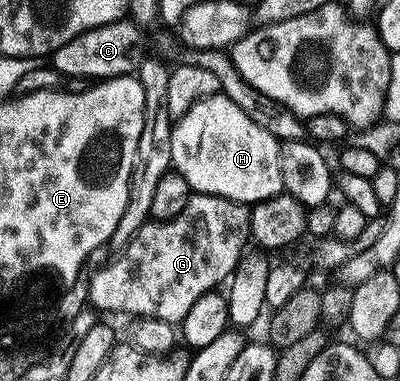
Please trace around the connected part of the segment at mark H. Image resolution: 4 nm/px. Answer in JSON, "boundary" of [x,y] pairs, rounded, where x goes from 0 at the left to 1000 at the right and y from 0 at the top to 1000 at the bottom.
{"boundary":[[[540,244],[533,255],[520,255],[498,270],[488,270],[488,281],[478,281],[478,291],[468,291],[468,302],[440,310],[438,325],[430,331],[430,344],[430,441],[440,446],[440,451],[453,454],[458,459],[458,470],[468,470],[473,493],[485,509],[515,507],[530,517],[565,517],[573,528],[640,533],[645,528],[665,528],[668,522],[690,517],[695,507],[710,499],[713,483],[708,480],[708,449],[698,449],[698,407],[703,404],[703,383],[693,362],[680,360],[668,344],[658,344],[658,333],[648,333],[648,323],[638,323],[638,312],[628,312],[628,302],[618,302],[618,291],[608,291],[608,281],[588,281],[588,270],[578,270],[578,260],[568,260],[560,244]]]}

